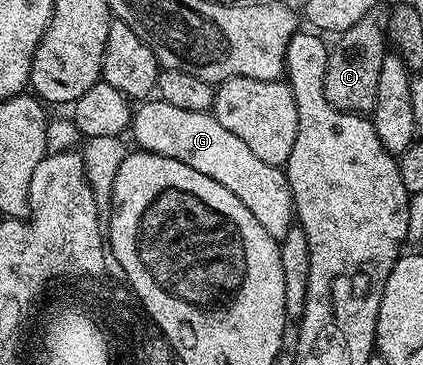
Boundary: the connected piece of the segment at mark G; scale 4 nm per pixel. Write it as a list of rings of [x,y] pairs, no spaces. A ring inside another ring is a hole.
[[[148,99],[135,106],[130,134],[145,153],[157,153],[178,159],[202,175],[210,175],[217,183],[222,183],[254,214],[254,219],[270,231],[270,235],[282,239],[294,227],[294,210],[291,188],[283,168],[262,163],[238,135],[226,131],[222,123],[211,112],[182,111],[179,107],[159,99]]]

